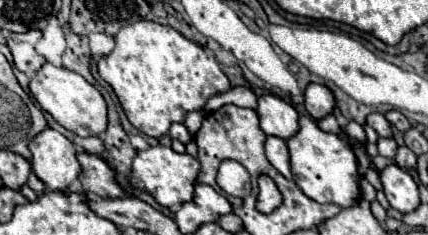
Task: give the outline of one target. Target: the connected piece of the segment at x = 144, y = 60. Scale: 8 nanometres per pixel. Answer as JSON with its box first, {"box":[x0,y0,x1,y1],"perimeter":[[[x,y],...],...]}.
{"box":[97,20,229,138],"perimeter":[[[149,20],[121,28],[115,50],[97,62],[99,76],[115,90],[125,116],[143,134],[159,138],[191,110],[201,110],[209,96],[229,90],[229,78],[213,54],[187,40],[171,26]]]}

